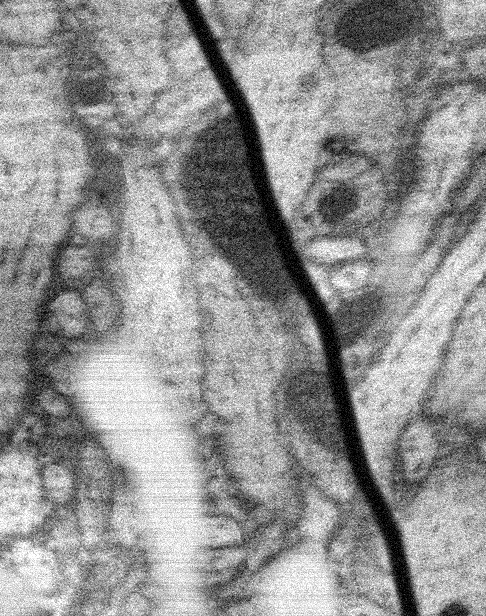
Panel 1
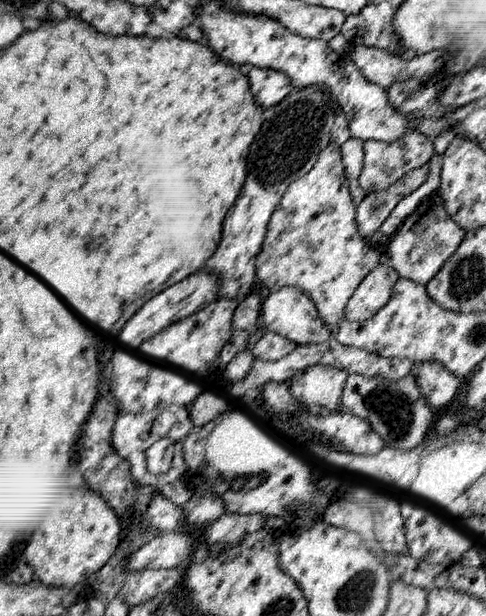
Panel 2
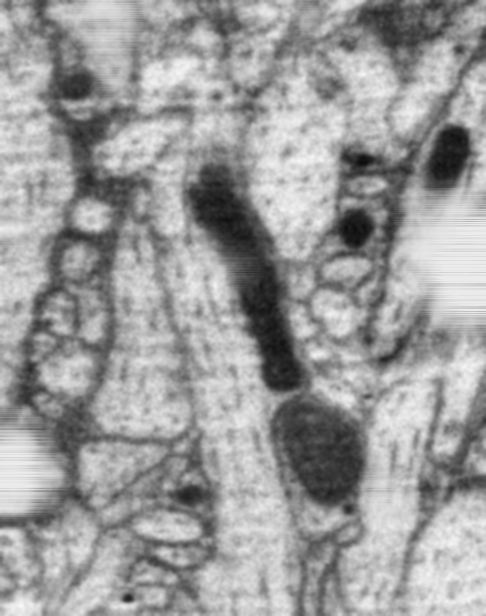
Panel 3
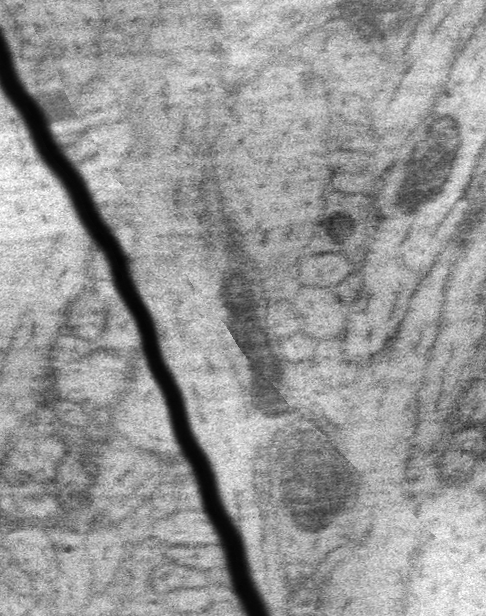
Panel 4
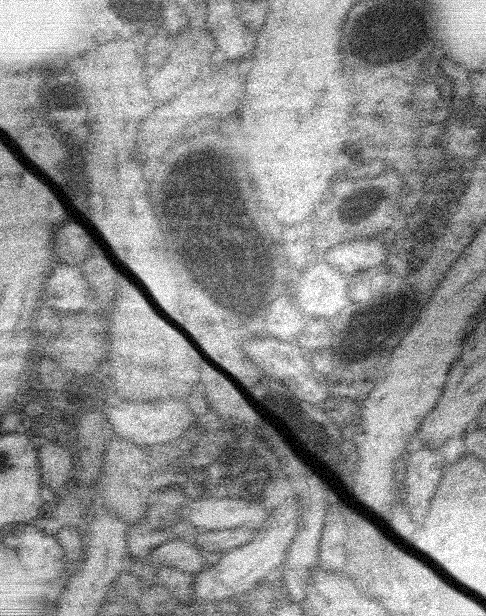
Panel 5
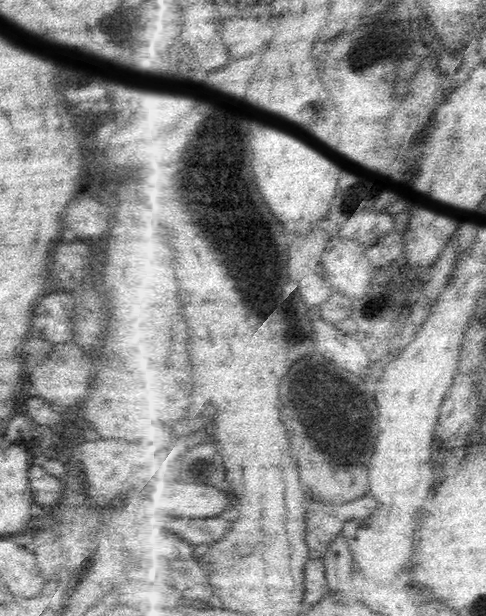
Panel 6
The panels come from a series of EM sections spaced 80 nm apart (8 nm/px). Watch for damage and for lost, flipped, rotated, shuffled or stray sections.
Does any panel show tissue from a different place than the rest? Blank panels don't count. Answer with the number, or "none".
2

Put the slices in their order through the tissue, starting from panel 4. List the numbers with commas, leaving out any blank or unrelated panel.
4, 3, 6, 1, 5

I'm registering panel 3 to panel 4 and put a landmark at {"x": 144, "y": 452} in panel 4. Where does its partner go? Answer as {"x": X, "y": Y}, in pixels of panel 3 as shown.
{"x": 115, "y": 450}

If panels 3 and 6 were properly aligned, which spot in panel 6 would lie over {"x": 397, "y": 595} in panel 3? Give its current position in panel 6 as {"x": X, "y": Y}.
{"x": 406, "y": 572}

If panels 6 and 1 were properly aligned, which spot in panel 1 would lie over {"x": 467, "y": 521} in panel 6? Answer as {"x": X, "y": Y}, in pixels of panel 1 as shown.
{"x": 434, "y": 541}

